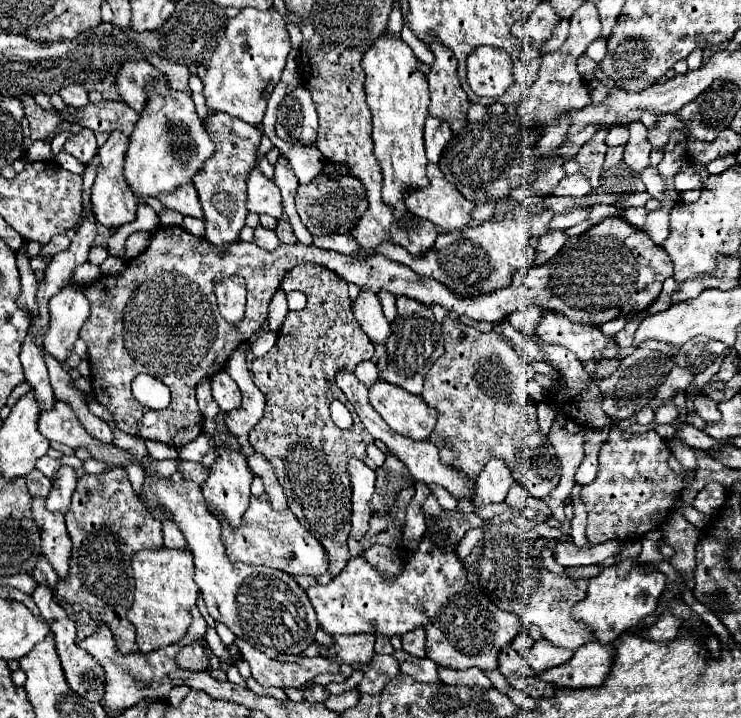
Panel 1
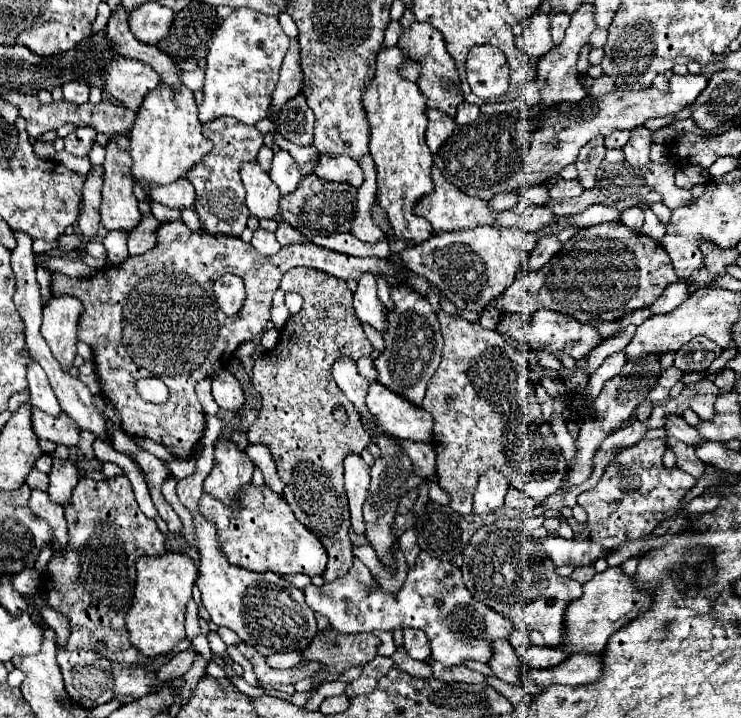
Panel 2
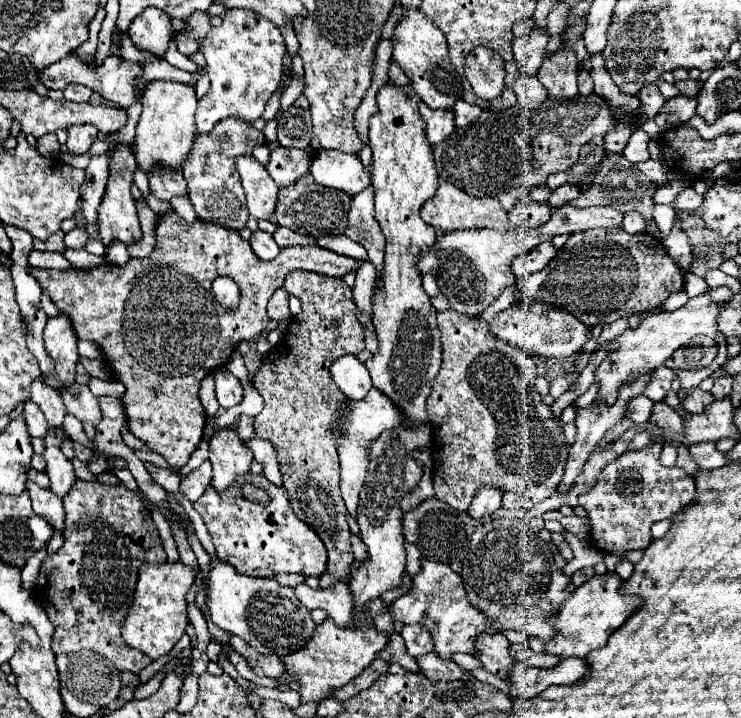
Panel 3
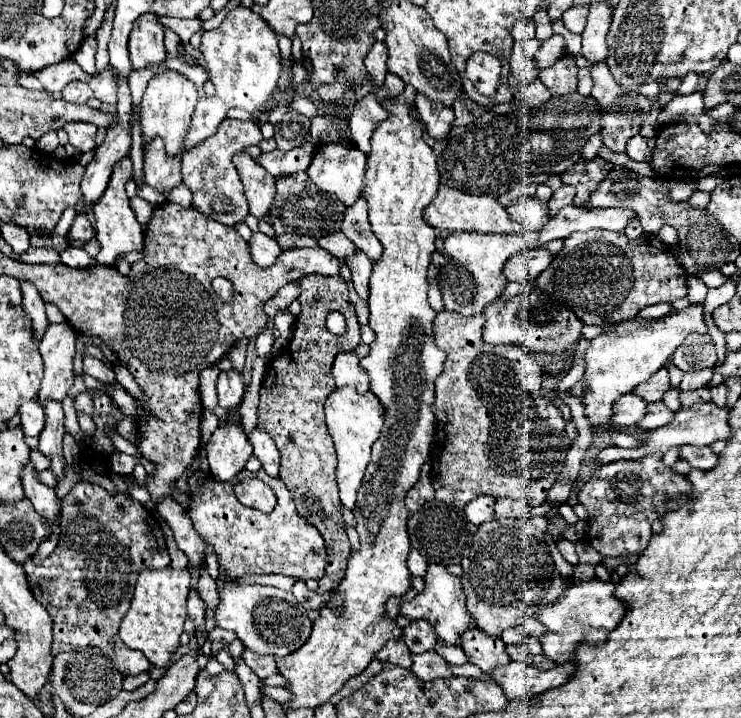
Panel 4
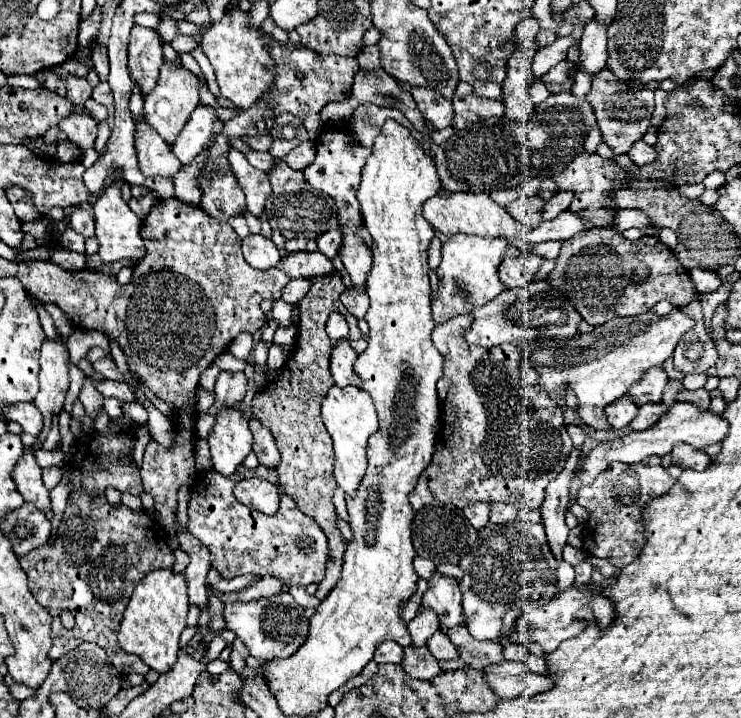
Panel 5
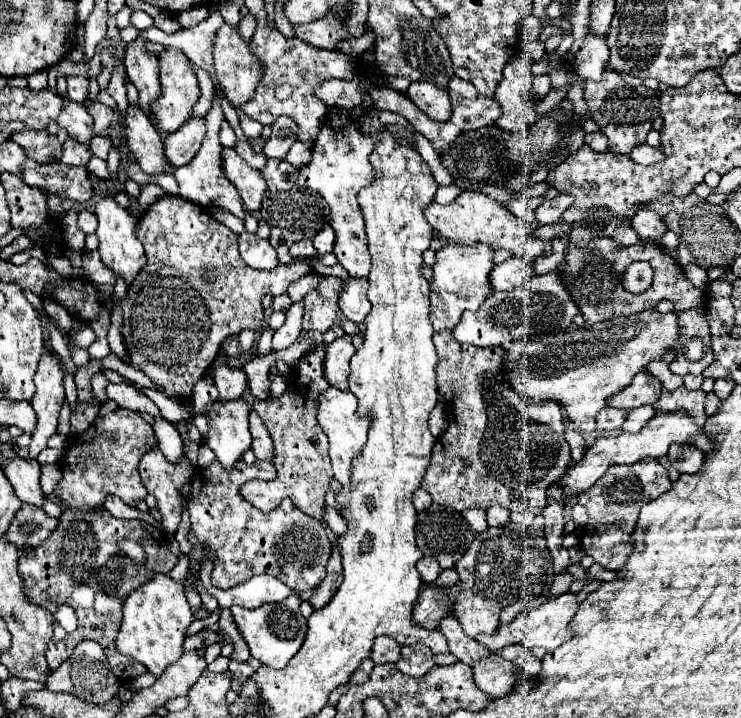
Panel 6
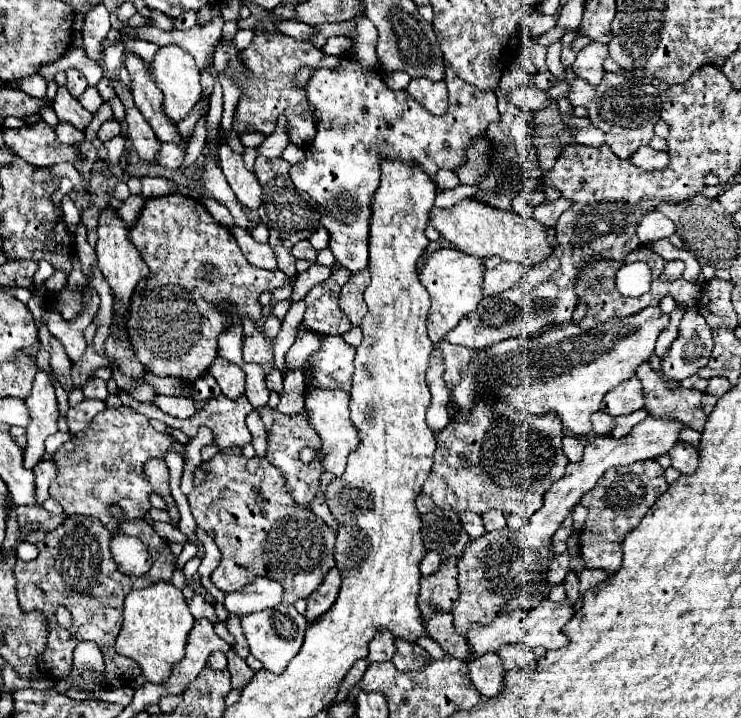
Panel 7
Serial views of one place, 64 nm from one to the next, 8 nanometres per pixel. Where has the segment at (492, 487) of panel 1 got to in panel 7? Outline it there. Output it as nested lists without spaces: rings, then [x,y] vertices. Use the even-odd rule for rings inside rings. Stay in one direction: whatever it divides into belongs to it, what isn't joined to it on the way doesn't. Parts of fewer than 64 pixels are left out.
[[[462,512],[462,514],[460,514],[460,524],[462,524],[464,532],[466,532],[472,540],[476,540],[476,538],[480,538],[480,536],[484,534],[482,518],[480,518],[478,514],[474,514],[474,512]]]

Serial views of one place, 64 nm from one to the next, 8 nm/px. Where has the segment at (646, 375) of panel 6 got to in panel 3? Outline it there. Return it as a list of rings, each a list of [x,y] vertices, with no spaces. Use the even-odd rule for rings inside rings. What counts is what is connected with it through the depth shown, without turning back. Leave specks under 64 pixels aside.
[[[660,366],[654,374],[652,374],[652,378],[650,378],[650,382],[646,384],[646,388],[642,390],[642,394],[646,396],[646,398],[650,398],[652,402],[660,402],[664,396],[666,396],[666,392],[670,390],[670,382],[674,380],[674,372],[670,370],[670,368],[666,368],[666,366]]]

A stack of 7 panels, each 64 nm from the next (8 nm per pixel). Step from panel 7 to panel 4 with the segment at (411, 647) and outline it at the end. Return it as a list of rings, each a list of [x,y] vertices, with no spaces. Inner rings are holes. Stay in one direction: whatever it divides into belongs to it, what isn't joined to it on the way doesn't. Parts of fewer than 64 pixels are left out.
[[[422,652],[412,654],[412,666],[410,672],[418,676],[420,680],[436,680],[436,678],[448,678],[452,672],[448,670],[448,664],[436,656],[436,652]]]

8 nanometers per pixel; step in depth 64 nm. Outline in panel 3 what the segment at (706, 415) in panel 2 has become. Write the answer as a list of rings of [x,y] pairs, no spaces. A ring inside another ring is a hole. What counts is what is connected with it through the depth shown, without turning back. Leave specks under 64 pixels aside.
[[[694,388],[694,390],[690,390],[690,392],[684,396],[682,408],[684,408],[686,412],[700,414],[700,412],[704,412],[704,408],[706,408],[710,402],[714,402],[714,396],[712,396],[710,392],[704,392],[704,390],[700,390],[700,388]]]

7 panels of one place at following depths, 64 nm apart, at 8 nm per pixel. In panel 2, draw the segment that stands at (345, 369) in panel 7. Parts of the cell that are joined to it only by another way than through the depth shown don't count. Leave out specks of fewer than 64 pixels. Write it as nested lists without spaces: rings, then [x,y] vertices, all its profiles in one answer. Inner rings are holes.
[[[336,360],[336,364],[332,364],[332,376],[334,376],[338,388],[356,406],[356,410],[362,412],[364,418],[370,418],[368,412],[364,412],[364,398],[368,394],[370,382],[364,376],[360,376],[356,362],[354,360]]]

